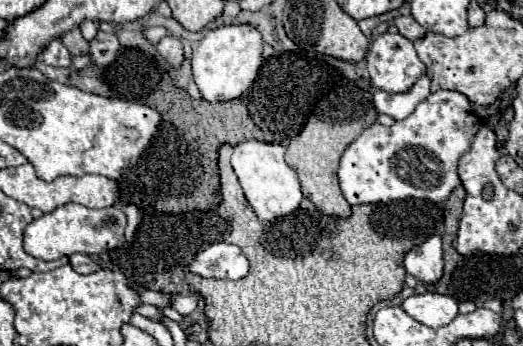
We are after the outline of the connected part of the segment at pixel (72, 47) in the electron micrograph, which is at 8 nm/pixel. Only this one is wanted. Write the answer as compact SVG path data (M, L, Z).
M78 26L72 28L72 30L68 30L66 34L62 34L62 36L60 36L60 42L68 48L68 52L70 52L72 56L88 54L88 42L82 38Z

